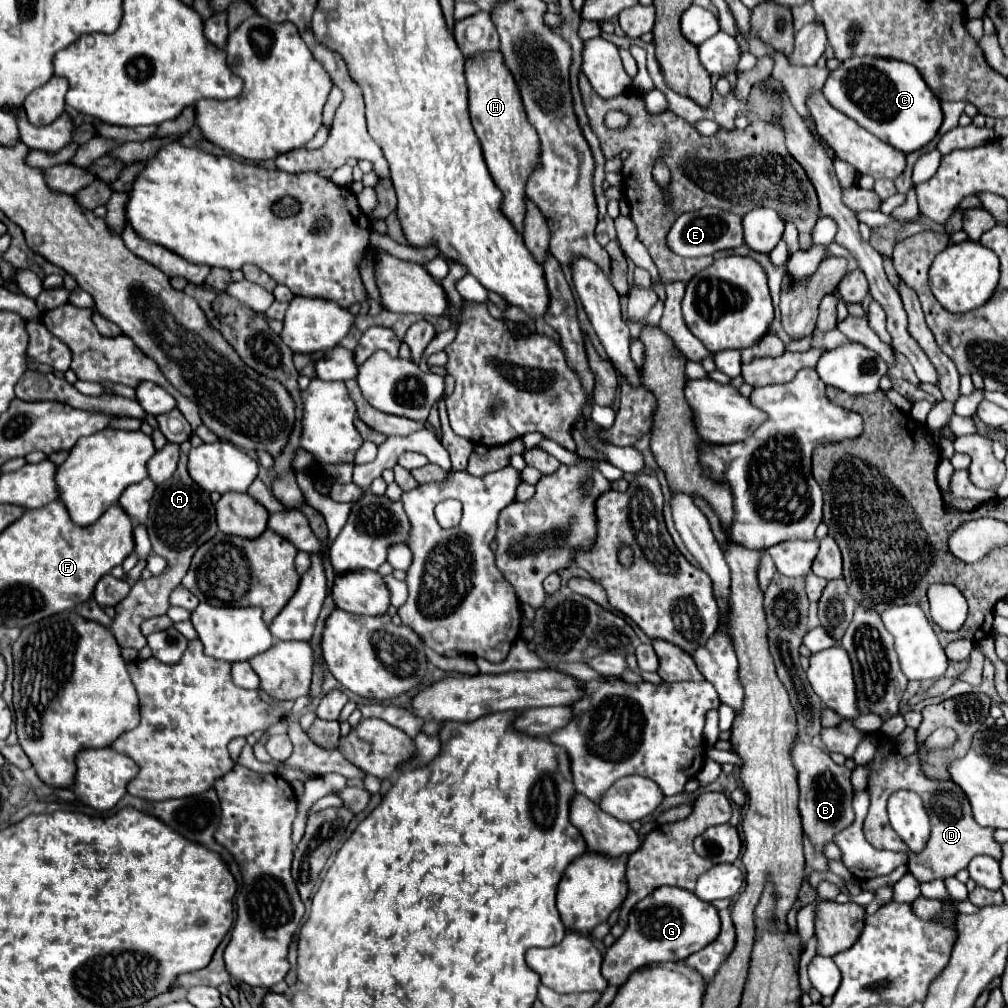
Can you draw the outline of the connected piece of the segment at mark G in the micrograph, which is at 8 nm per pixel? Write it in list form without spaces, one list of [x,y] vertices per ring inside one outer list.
[[[661,886],[645,900],[637,902],[629,914],[629,926],[623,936],[607,948],[603,956],[603,976],[609,984],[621,986],[629,974],[641,966],[653,962],[685,960],[711,944],[721,930],[717,908],[709,902],[699,900],[693,892],[677,886]]]

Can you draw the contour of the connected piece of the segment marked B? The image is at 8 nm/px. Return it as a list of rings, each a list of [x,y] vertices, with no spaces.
[[[795,740],[791,746],[791,762],[797,770],[799,814],[803,820],[803,830],[821,852],[821,846],[825,842],[831,842],[833,836],[841,832],[841,828],[847,828],[853,822],[853,788],[849,782],[851,770],[847,770],[845,766],[837,766],[825,750],[801,740]]]

